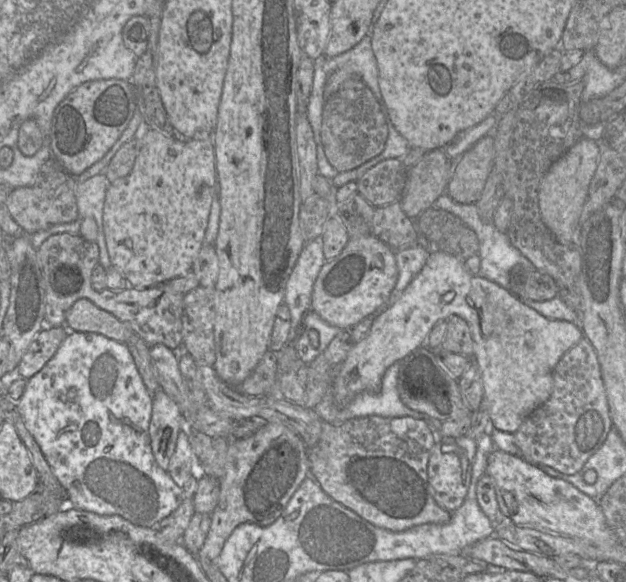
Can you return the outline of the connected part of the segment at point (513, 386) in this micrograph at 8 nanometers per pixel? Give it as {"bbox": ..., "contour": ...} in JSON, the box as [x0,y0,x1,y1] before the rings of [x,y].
{"bbox":[330,249,584,433],"contour":[[[431,249],[424,267],[406,287],[400,298],[393,305],[385,306],[377,312],[367,337],[356,342],[345,360],[336,368],[330,390],[335,404],[344,407],[363,392],[378,394],[386,370],[425,345],[434,325],[451,315],[462,317],[469,325],[474,341],[473,361],[481,371],[483,399],[487,403],[488,415],[496,429],[509,433],[515,433],[525,418],[548,400],[553,388],[554,367],[584,336],[579,323],[549,319],[529,307],[510,290],[481,275],[471,274],[465,268],[464,261],[456,256],[439,249]]]}

